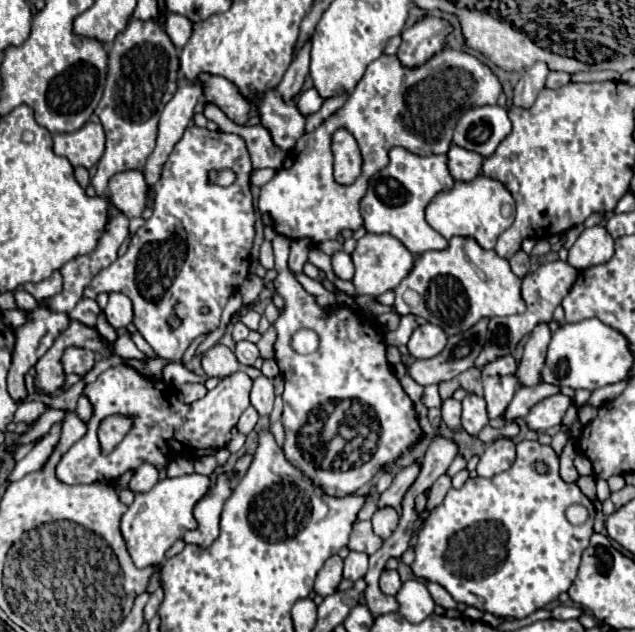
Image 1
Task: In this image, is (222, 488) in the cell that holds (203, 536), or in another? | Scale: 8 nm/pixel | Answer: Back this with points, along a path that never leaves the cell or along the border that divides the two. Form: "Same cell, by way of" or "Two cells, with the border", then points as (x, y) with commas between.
Same cell, by way of (208, 513)

